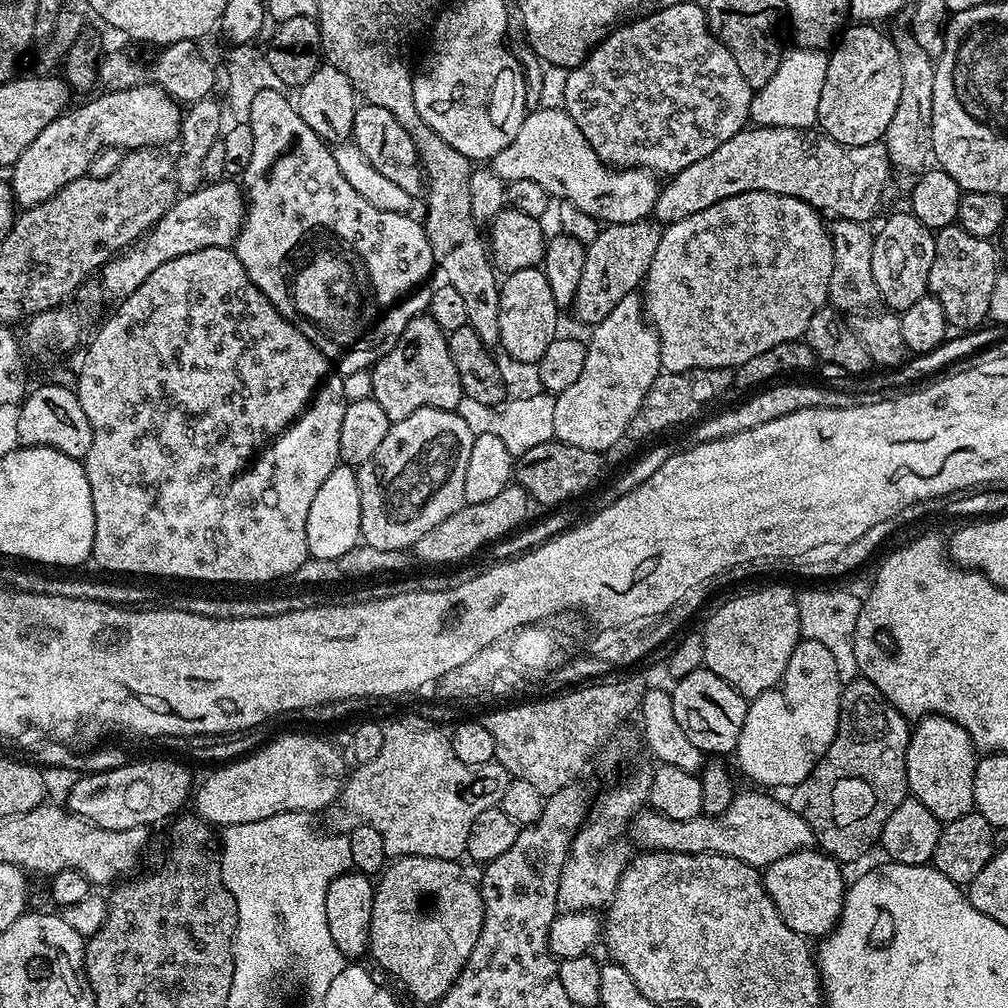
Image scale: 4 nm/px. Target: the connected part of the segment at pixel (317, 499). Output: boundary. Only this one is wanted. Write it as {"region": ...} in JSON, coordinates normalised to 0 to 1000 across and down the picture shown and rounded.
{"region":[[[334,462],[315,482],[315,490],[312,490],[312,498],[308,498],[308,510],[304,510],[304,538],[309,555],[339,554],[348,544],[358,539],[357,515],[359,514],[359,498],[355,486],[353,464]]]}

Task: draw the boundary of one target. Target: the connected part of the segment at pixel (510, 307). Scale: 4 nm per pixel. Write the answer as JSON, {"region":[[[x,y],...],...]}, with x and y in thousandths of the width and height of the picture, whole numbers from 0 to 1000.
{"region":[[[539,265],[519,266],[503,271],[496,282],[496,307],[494,308],[495,344],[514,359],[532,361],[542,351],[542,343],[553,336],[552,310],[554,303],[546,288]]]}

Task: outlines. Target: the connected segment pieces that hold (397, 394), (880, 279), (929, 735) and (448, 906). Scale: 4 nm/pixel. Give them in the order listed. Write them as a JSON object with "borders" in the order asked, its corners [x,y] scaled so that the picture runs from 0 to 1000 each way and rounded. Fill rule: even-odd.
{"borders":[[[[424,312],[409,314],[397,336],[369,362],[367,372],[368,396],[373,397],[379,407],[383,407],[389,419],[411,411],[411,407],[416,405],[452,407],[461,393],[460,384],[454,375],[454,363],[450,363],[450,355],[446,355],[444,334]]],[[[904,209],[889,210],[865,236],[867,280],[871,280],[874,299],[892,312],[903,308],[911,296],[922,293],[923,264],[929,251],[926,227],[920,226]]],[[[919,710],[902,729],[900,772],[904,789],[934,816],[956,811],[965,805],[965,776],[970,753],[967,739],[956,721],[937,710]]],[[[403,849],[394,852],[390,857],[393,858],[389,862],[386,860],[376,870],[377,877],[375,873],[372,878],[373,894],[369,900],[367,944],[375,951],[387,954],[397,946],[397,927],[405,925],[407,929],[417,929],[417,919],[433,921],[435,929],[431,929],[431,935],[440,937],[437,940],[437,950],[429,964],[425,968],[417,964],[407,964],[398,970],[409,983],[411,991],[429,998],[447,982],[452,971],[465,959],[464,951],[476,933],[476,924],[482,921],[480,891],[477,882],[473,878],[471,881],[460,870],[453,854]]]]}

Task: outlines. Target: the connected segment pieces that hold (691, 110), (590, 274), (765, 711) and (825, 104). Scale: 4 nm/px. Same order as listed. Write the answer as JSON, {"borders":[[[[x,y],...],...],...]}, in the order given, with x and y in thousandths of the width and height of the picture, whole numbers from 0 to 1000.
{"borders":[[[[667,4],[628,24],[618,24],[604,31],[582,58],[564,70],[558,85],[559,110],[577,129],[595,159],[611,169],[638,167],[648,173],[660,171],[660,176],[666,177],[738,130],[748,89],[736,77],[728,54],[707,34],[695,5]]],[[[645,218],[603,222],[599,226],[580,245],[581,262],[570,296],[565,303],[565,308],[568,308],[572,317],[583,321],[582,323],[590,323],[599,318],[601,313],[609,308],[617,296],[626,293],[636,283],[642,275],[645,260],[648,259],[658,234],[656,225]]],[[[795,634],[784,649],[778,671],[773,680],[749,691],[742,699],[736,728],[730,734],[729,753],[734,753],[734,762],[746,774],[763,778],[766,782],[785,783],[803,770],[819,743],[825,738],[833,715],[833,688],[835,678],[828,661],[827,650],[815,637]]],[[[849,22],[846,23],[846,28],[841,28],[837,32],[837,37],[833,40],[833,45],[826,50],[825,56],[820,57],[817,68],[819,69],[819,81],[815,81],[815,97],[812,97],[812,109],[810,110],[810,118],[813,126],[815,128],[818,135],[822,135],[825,139],[830,139],[832,143],[839,145],[859,145],[860,143],[867,143],[876,140],[877,134],[880,132],[880,126],[886,120],[887,111],[891,108],[891,103],[895,97],[896,91],[896,71],[895,62],[891,50],[888,49],[888,42],[880,31],[878,33],[876,27],[870,26],[865,22]]]]}

